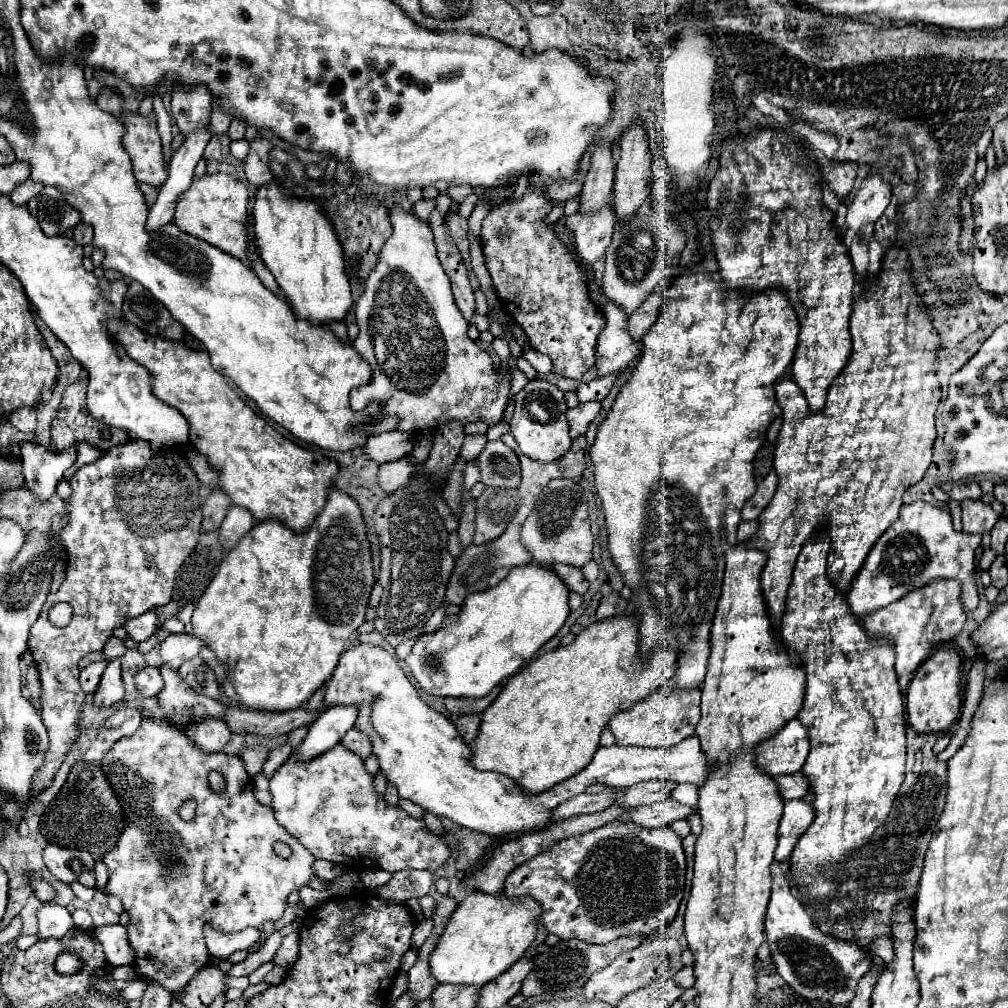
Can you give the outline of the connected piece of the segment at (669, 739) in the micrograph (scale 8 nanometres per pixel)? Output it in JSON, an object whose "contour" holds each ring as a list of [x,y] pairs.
{"contour":[[[665,685],[651,693],[647,699],[635,703],[629,711],[617,713],[609,721],[609,729],[615,737],[615,745],[641,745],[641,747],[671,747],[679,741],[687,739],[695,733],[695,727],[699,723],[699,699],[701,691],[695,689],[673,689],[671,685]]]}

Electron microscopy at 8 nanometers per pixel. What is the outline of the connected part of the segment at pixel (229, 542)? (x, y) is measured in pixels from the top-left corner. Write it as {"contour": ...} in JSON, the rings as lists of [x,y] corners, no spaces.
{"contour":[[[231,505],[221,527],[219,527],[219,543],[223,545],[223,551],[231,551],[239,539],[253,527],[255,519],[253,515],[237,505]]]}

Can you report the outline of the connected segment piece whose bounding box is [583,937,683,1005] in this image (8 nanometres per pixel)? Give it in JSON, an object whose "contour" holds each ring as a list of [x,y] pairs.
{"contour":[[[651,937],[651,939],[643,941],[637,949],[619,955],[611,965],[607,965],[607,967],[599,969],[595,975],[591,975],[591,979],[583,985],[583,999],[585,1001],[605,1001],[609,1005],[615,1005],[621,997],[625,997],[633,989],[647,987],[649,983],[653,983],[655,979],[661,979],[661,977],[663,979],[673,977],[683,967],[681,951],[683,949],[675,939]]]}

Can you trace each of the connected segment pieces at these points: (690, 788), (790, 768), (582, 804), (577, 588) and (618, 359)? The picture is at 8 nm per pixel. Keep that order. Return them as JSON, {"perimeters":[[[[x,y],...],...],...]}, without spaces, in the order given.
{"perimeters":[[[[679,783],[679,785],[673,789],[673,797],[675,797],[679,803],[697,809],[697,805],[699,805],[699,795],[697,795],[697,791],[699,791],[697,785]]],[[[791,719],[775,735],[771,735],[771,739],[755,745],[755,765],[771,777],[797,773],[807,759],[807,749],[809,739],[805,727],[797,719]]],[[[607,787],[603,793],[599,795],[589,795],[589,793],[581,793],[561,805],[555,807],[555,811],[551,813],[551,821],[545,825],[549,827],[551,823],[557,823],[561,819],[569,819],[575,815],[585,815],[585,813],[597,813],[603,811],[605,807],[613,805],[613,787]]],[[[551,565],[551,571],[555,571],[555,575],[565,583],[565,587],[569,589],[569,591],[573,591],[573,593],[579,593],[579,595],[583,595],[585,591],[587,591],[587,587],[589,587],[589,583],[585,581],[585,577],[583,577],[583,573],[581,573],[581,569],[577,569],[577,567],[571,567],[571,565]]],[[[613,303],[605,305],[603,315],[607,325],[597,339],[595,353],[595,367],[599,377],[623,373],[639,355],[639,343],[633,341],[627,333],[627,315]]]]}

